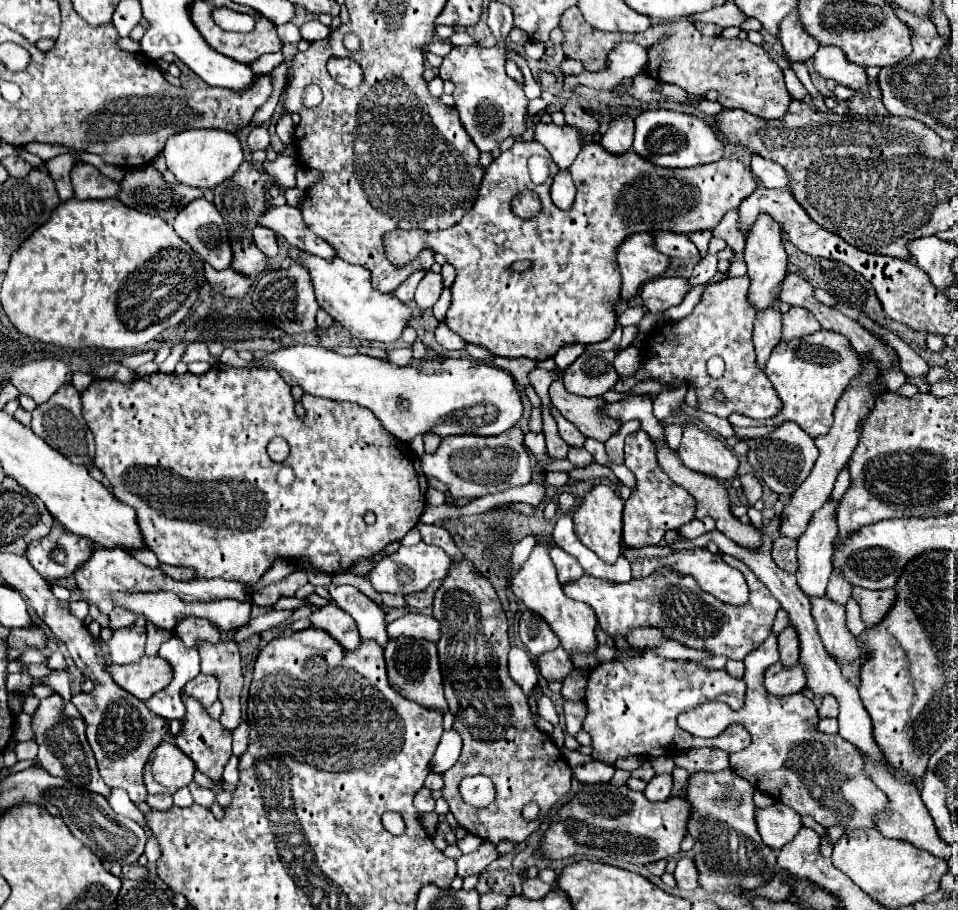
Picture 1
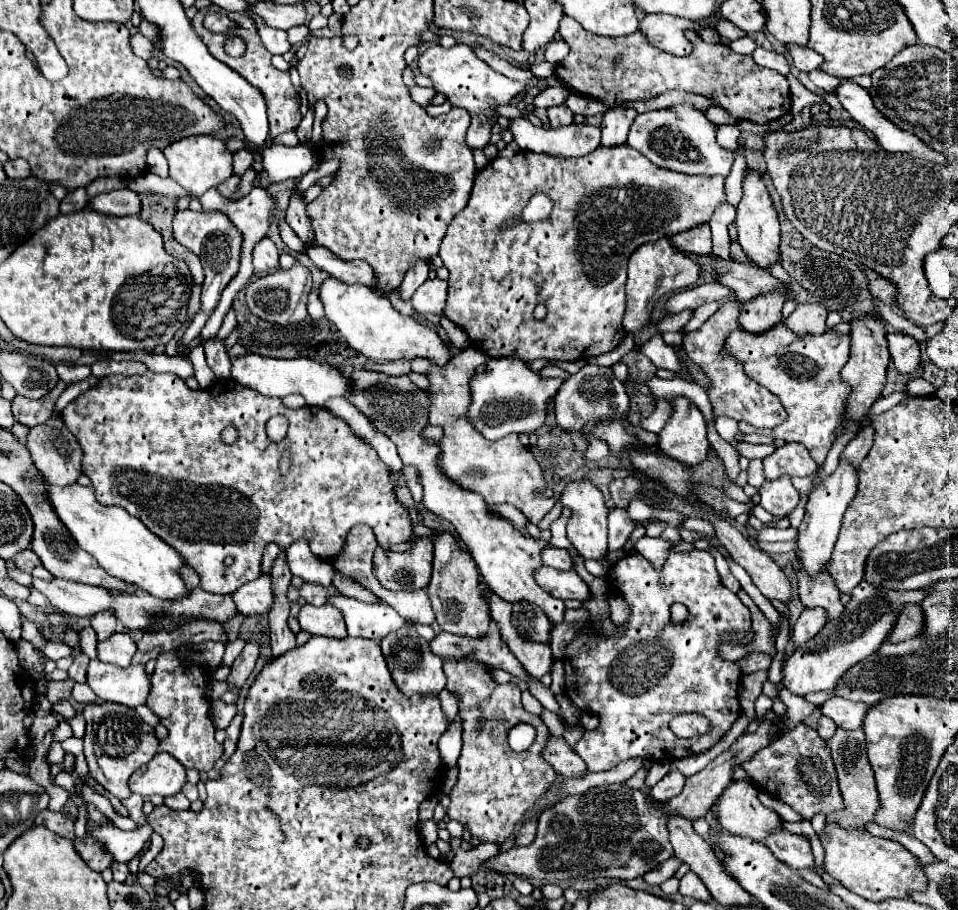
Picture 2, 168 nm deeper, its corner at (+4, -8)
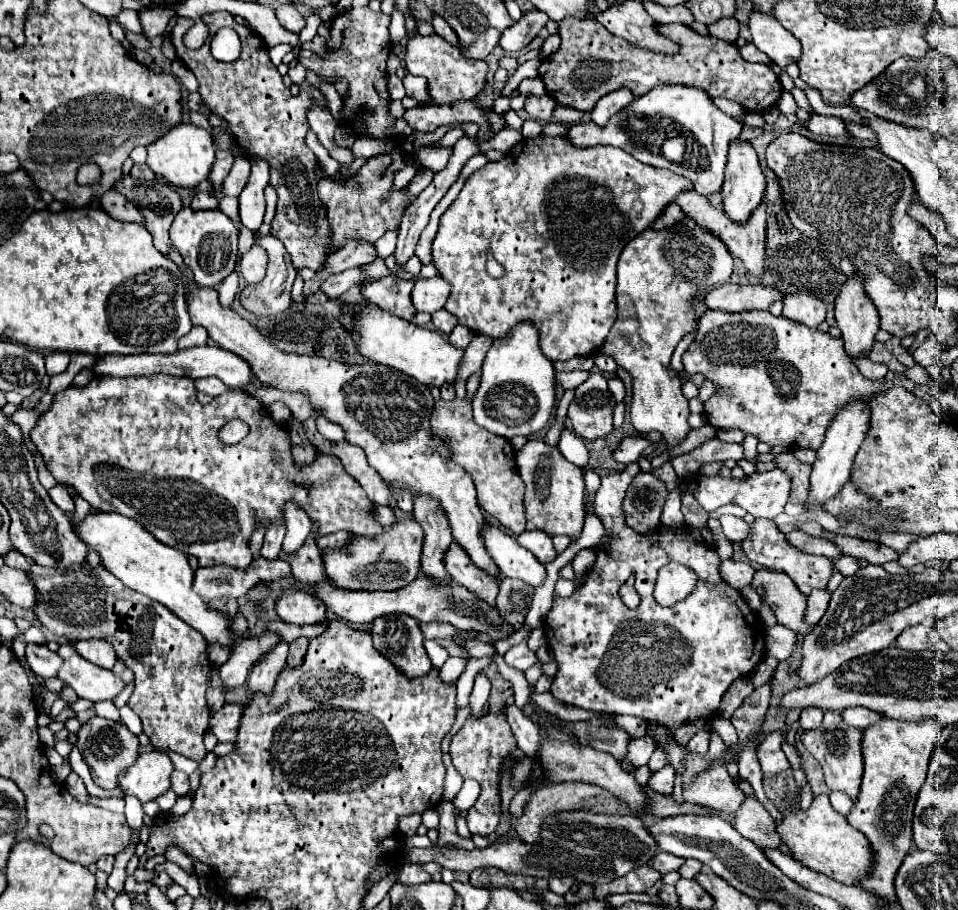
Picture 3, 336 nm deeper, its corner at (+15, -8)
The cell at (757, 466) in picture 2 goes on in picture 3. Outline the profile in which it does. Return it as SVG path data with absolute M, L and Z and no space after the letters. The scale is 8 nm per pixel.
M745 435L745 439L743 439L743 451L745 451L745 459L747 461L751 461L755 455L757 455L757 437L753 437L753 435Z

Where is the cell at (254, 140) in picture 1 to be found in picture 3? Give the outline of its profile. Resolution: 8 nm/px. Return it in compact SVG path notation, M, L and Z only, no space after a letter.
M217 149L217 159L215 159L215 165L213 165L213 171L209 175L209 181L213 181L213 185L219 189L223 179L229 175L231 167L233 167L233 161L235 157L231 155L231 151L225 151L225 149Z

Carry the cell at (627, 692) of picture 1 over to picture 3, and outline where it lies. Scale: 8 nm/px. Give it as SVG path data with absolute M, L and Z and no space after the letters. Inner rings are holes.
M629 463L625 471L611 473L601 479L601 487L595 495L595 511L605 529L613 533L613 539L595 547L597 561L587 573L585 583L567 599L555 597L553 607L547 613L545 637L557 661L557 673L551 685L551 693L561 703L569 703L589 711L609 711L617 715L641 717L647 723L659 723L669 733L675 733L689 721L711 719L719 715L721 697L727 687L737 677L749 675L765 655L763 625L759 623L759 617L749 609L743 595L721 579L717 571L719 555L713 547L695 541L683 527L659 529L651 535L649 541L643 543L643 535L625 525L621 501L631 479L639 471L641 469L637 463ZM671 561L697 571L699 581L697 589L693 589L693 593L689 593L685 601L679 601L673 607L661 607L653 599L655 579L663 563ZM627 579L633 579L635 589L641 595L641 603L637 609L627 609L617 593Z

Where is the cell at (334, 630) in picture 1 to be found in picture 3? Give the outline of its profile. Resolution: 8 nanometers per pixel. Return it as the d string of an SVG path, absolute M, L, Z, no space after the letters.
M303 589L283 591L277 599L275 611L283 621L295 625L315 625L329 621L327 607L323 605L323 601Z

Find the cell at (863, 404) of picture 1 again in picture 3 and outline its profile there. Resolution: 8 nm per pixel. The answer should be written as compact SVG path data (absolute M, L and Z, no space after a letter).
M863 277L849 279L835 301L835 319L841 329L845 351L849 357L867 357L875 333L879 331L879 315L863 289Z

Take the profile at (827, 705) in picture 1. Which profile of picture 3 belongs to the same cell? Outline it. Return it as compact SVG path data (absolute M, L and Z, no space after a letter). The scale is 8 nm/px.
M849 707L849 709L843 709L841 711L841 719L847 723L847 725L853 725L853 727L867 727L867 725L873 725L881 719L879 713L867 709L867 707Z

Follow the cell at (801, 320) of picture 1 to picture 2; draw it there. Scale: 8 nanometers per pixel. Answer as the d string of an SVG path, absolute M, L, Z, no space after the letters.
M804 303L784 321L794 333L824 333L826 331L826 307L822 303Z

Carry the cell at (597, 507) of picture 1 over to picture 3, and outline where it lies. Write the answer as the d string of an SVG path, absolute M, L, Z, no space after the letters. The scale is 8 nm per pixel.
M527 441L517 453L517 469L525 481L527 495L527 529L539 529L549 535L567 535L577 541L585 517L585 481L583 471L567 461L557 447L543 441Z

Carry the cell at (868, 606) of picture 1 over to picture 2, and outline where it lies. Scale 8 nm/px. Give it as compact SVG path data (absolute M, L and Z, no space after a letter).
M910 605L900 615L900 621L896 621L896 629L890 633L888 641L890 643L900 643L900 641L920 637L920 633L924 631L922 623L924 623L924 611L918 605Z

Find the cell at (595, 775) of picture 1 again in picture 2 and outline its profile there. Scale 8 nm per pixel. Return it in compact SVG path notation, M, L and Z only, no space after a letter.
M550 735L548 745L542 751L544 761L548 761L556 773L564 777L580 777L586 773L584 761L570 749L570 745L562 737Z

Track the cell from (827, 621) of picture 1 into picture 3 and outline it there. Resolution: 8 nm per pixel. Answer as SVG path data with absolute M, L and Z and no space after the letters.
M757 519L751 525L751 535L741 545L743 545L743 551L745 551L745 555L749 557L751 563L755 563L759 567L765 567L765 569L787 573L803 595L809 595L813 589L825 589L827 583L829 583L829 579L831 579L831 575L833 575L833 563L831 563L831 559L805 555L799 549L791 547L785 541L785 535L769 519Z

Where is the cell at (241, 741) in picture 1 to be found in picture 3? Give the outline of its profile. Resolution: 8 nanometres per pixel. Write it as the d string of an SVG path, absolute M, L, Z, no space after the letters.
M225 703L219 711L215 711L211 715L209 729L217 735L217 739L221 743L233 743L235 741L237 727L239 727L239 721L241 721L241 713L243 713L243 705Z

